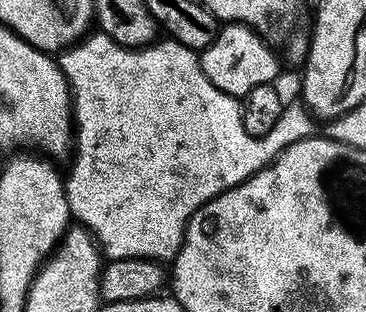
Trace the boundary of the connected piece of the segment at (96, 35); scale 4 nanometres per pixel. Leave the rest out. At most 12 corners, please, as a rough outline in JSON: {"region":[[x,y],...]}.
{"region":[[96,30],[72,89],[71,219],[175,260],[203,204],[314,132],[244,129],[176,40]]}

